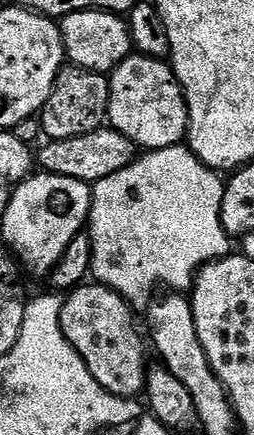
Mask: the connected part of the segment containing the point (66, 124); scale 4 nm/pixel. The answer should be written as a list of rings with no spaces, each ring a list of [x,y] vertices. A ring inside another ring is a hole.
[[[72,64],[62,66],[57,74],[55,84],[51,88],[51,96],[39,115],[41,133],[49,140],[71,140],[75,136],[87,136],[87,132],[95,132],[106,125],[109,117],[109,78],[99,72],[84,70]]]

